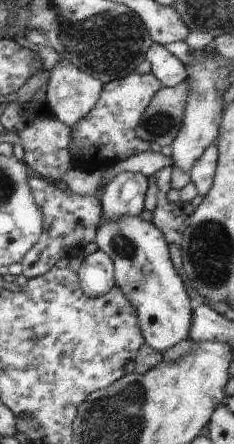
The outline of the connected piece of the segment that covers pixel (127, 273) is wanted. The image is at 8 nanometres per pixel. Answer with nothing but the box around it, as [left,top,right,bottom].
[97,216,193,352]

